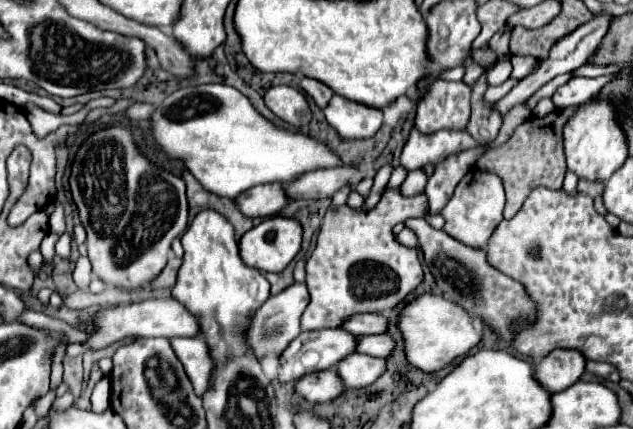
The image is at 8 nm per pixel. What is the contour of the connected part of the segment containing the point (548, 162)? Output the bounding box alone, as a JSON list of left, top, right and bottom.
[477,106,577,218]

